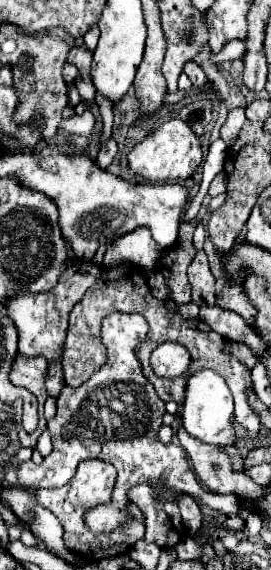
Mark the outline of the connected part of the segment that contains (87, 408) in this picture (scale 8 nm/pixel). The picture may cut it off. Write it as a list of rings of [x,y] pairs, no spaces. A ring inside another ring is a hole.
[[[113,313],[109,317],[105,317],[103,321],[103,343],[107,347],[107,363],[89,377],[87,383],[83,383],[81,387],[63,387],[59,399],[57,399],[57,413],[55,417],[47,423],[49,431],[51,431],[51,439],[53,439],[53,451],[49,457],[43,459],[41,465],[35,465],[33,461],[27,461],[19,467],[17,473],[17,481],[19,485],[23,485],[29,491],[37,491],[41,487],[63,487],[65,481],[69,481],[75,475],[75,469],[81,461],[85,459],[101,459],[107,463],[113,463],[117,469],[117,483],[115,483],[115,491],[111,497],[111,503],[97,507],[97,509],[89,509],[85,511],[84,519],[86,525],[89,525],[95,533],[111,533],[115,531],[121,523],[127,521],[127,491],[133,485],[139,483],[149,483],[153,481],[155,485],[161,487],[161,481],[167,483],[167,493],[171,495],[193,495],[199,497],[205,505],[209,505],[211,509],[233,517],[239,511],[239,499],[237,495],[211,495],[209,491],[203,491],[203,487],[199,485],[199,481],[195,479],[195,473],[189,469],[187,463],[187,455],[181,447],[171,447],[161,443],[159,439],[159,427],[163,425],[161,417],[165,413],[165,403],[159,399],[159,395],[155,393],[153,385],[145,379],[145,375],[141,373],[141,363],[137,361],[133,349],[137,347],[137,343],[141,343],[145,339],[149,331],[149,325],[145,321],[143,315],[139,313]]]

